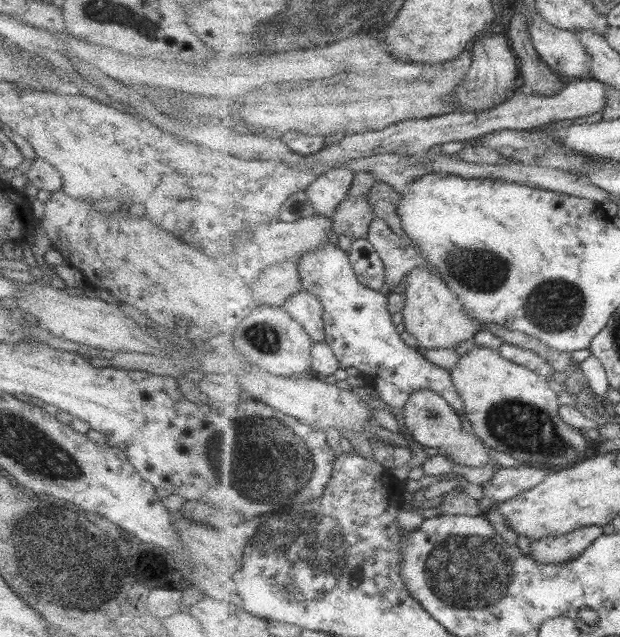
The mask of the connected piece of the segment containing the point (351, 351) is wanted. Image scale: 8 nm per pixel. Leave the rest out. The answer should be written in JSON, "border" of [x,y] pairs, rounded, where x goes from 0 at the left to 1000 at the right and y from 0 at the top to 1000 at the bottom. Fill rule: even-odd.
{"border":[[[526,380],[515,389],[492,397],[477,407],[487,449],[511,463],[523,477],[524,495],[524,535],[539,549],[547,567],[548,579],[573,576],[581,586],[594,586],[605,593],[605,608],[613,625],[632,641],[645,645],[655,636],[658,625],[676,611],[692,611],[705,615],[716,626],[724,628],[731,641],[740,648],[750,648],[750,628],[744,625],[735,603],[731,600],[727,584],[718,578],[706,576],[684,562],[684,554],[674,543],[658,540],[642,520],[632,504],[632,493],[626,488],[626,463],[610,455],[589,451],[577,440],[577,429],[566,414],[563,396],[553,394],[547,386]]]}

